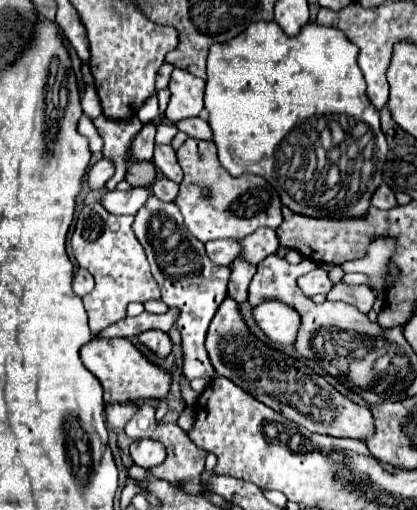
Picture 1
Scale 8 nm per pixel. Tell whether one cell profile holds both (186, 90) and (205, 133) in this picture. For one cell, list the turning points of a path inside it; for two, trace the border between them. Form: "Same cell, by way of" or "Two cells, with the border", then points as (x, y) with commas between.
Two cells, with the border (176, 124), (179, 121), (182, 121), (183, 119), (190, 119), (191, 117), (197, 117), (197, 115), (202, 115), (203, 113), (205, 113)

